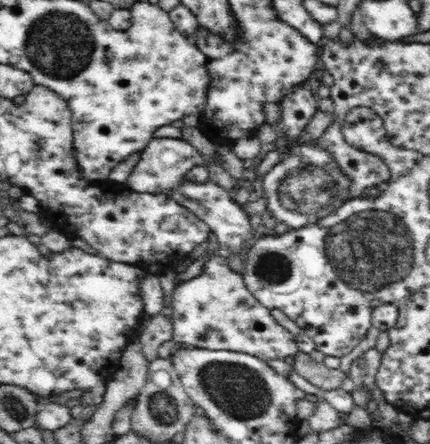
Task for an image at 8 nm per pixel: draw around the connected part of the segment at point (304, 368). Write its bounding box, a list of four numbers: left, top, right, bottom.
[293,351,347,391]

